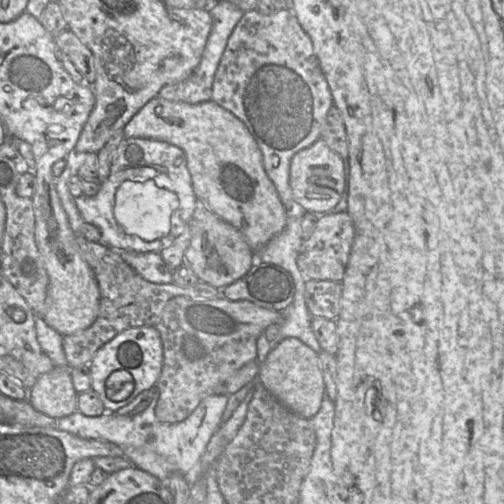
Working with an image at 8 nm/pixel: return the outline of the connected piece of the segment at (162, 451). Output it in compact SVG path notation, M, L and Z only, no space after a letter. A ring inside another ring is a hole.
M155 388L141 392L130 403L119 408L115 413L104 413L96 417L88 417L78 410L74 413L57 419L57 429L68 432L74 436L83 439L92 440L107 440L123 449L124 457L126 457L134 467L141 469L152 476L156 477L162 483L173 473L180 473L189 486L193 485L202 477L201 459L204 454L207 444L213 434L219 429L222 424L222 415L226 408L229 395L212 395L204 398L189 417L179 423L165 424L156 418L155 407L159 398L159 392ZM144 398L150 401L149 405L139 414L130 414Z

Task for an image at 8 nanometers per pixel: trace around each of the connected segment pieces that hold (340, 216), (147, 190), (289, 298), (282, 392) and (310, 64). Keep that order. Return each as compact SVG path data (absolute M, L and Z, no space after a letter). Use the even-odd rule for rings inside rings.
M347 211L329 212L318 217L313 232L303 240L297 257L297 266L305 280L341 282L349 261L354 237L354 223Z
M154 180L124 181L115 197L114 216L127 234L153 241L166 236L170 230L171 215L179 206L175 193L156 186Z
M257 261L244 276L220 292L230 301L245 300L281 313L292 303L294 294L290 273L280 266Z
M285 338L272 347L265 361L259 366L257 379L277 401L301 417L311 419L320 410L325 396L325 384L319 357L314 350L297 338Z
M290 8L276 10L269 15L261 14L256 9L244 12L220 59L214 75L211 99L230 111L247 127L262 153L264 170L287 211L302 211L297 207L290 187L290 162L295 153L321 138L333 98L314 53L312 41ZM273 155L279 157L276 167L271 162Z

